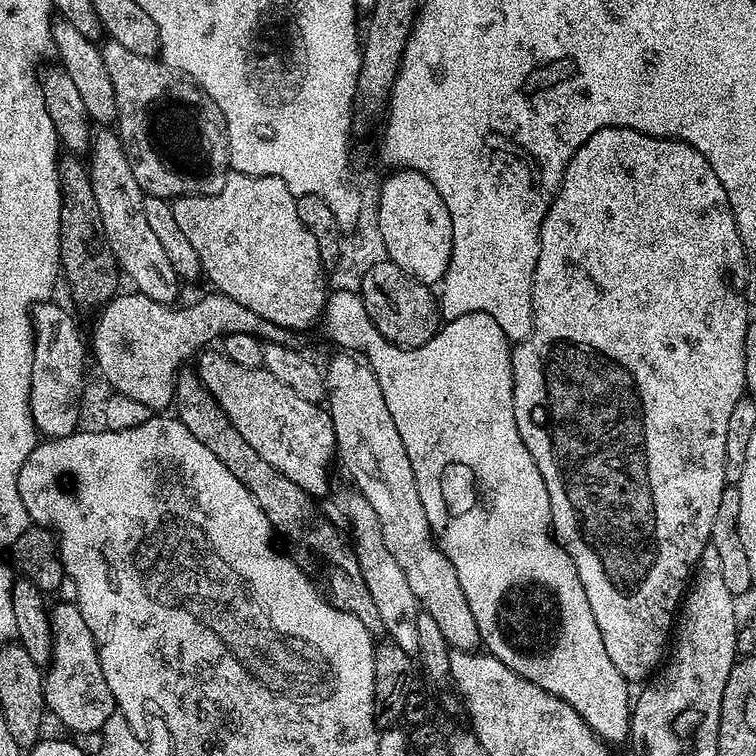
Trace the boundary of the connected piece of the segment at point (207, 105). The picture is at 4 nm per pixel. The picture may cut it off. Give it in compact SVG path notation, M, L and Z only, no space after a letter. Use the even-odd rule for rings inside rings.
M111 39L105 44L100 57L114 82L114 124L141 190L169 202L180 196L218 194L230 171L228 135L218 106L187 76L159 59L130 54Z

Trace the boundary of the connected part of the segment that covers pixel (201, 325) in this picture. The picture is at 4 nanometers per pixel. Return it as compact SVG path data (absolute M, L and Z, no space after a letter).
M137 290L129 291L121 291L97 311L100 313L92 324L90 356L96 359L113 393L134 398L134 402L142 402L142 406L153 410L167 409L164 407L173 403L180 362L207 349L211 340L219 341L230 334L250 334L261 342L281 344L287 348L301 347L301 337L291 328L266 322L266 318L254 314L254 310L242 306L242 302L234 302L234 298L225 296L223 292L208 290L201 300L175 312L175 307L159 304Z

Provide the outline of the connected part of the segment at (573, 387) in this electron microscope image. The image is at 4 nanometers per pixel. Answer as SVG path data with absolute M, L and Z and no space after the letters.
M599 128L582 147L570 158L560 183L560 189L552 198L552 205L548 207L546 218L542 222L540 231L540 253L532 279L532 313L534 322L532 332L525 340L519 341L512 349L512 389L514 390L514 422L518 422L518 434L522 434L522 442L526 442L526 450L534 458L538 470L542 474L542 482L546 482L546 494L550 494L550 514L552 515L552 534L562 550L570 554L570 562L574 562L574 570L578 570L578 578L586 590L586 598L590 601L590 611L594 614L594 622L598 622L598 630L602 634L602 643L606 645L606 654L610 662L622 674L622 678L629 682L644 682L661 667L666 656L666 649L670 644L670 633L674 628L674 617L682 603L686 592L686 585L693 575L694 569L700 563L702 550L712 539L714 514L718 510L718 502L722 502L722 490L726 486L726 425L730 422L730 413L740 400L745 399L746 389L746 330L750 323L748 317L748 304L744 301L744 287L748 284L748 259L742 238L738 234L736 219L728 201L726 190L722 182L718 182L718 174L710 170L710 162L698 154L689 144L680 140L664 140L661 136L647 136L633 128Z

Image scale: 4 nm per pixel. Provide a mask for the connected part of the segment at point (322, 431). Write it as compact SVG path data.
M204 350L199 353L194 371L210 394L222 406L226 418L234 422L234 430L250 442L250 450L270 462L290 482L302 486L308 495L321 498L328 492L328 467L337 455L336 435L332 417L320 404L306 402L294 394L286 382L278 382L264 367L234 366L223 351Z

